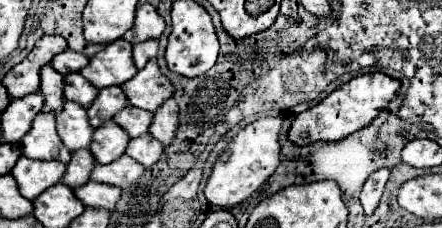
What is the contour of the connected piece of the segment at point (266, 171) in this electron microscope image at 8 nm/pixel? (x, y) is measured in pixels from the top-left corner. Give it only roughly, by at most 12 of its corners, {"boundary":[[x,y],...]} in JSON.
{"boundary":[[283,119],[243,127],[213,165],[205,197],[249,199],[281,159]]}

